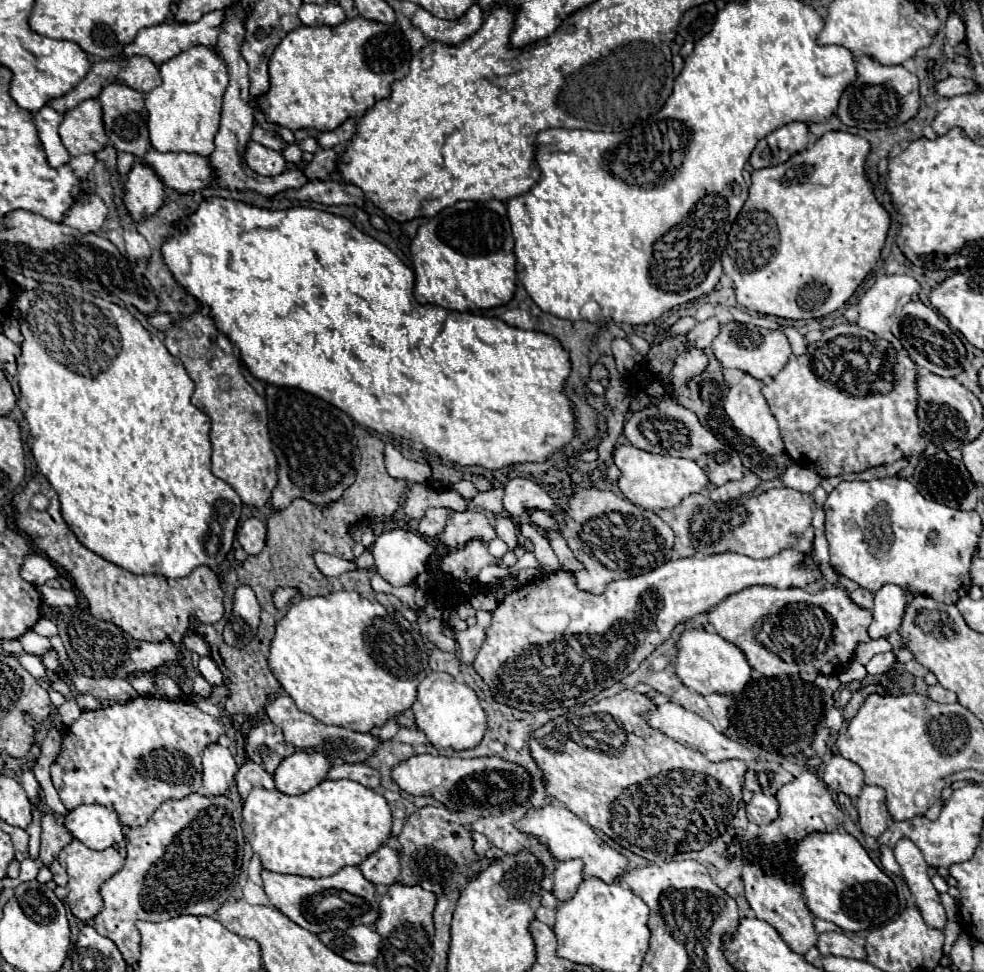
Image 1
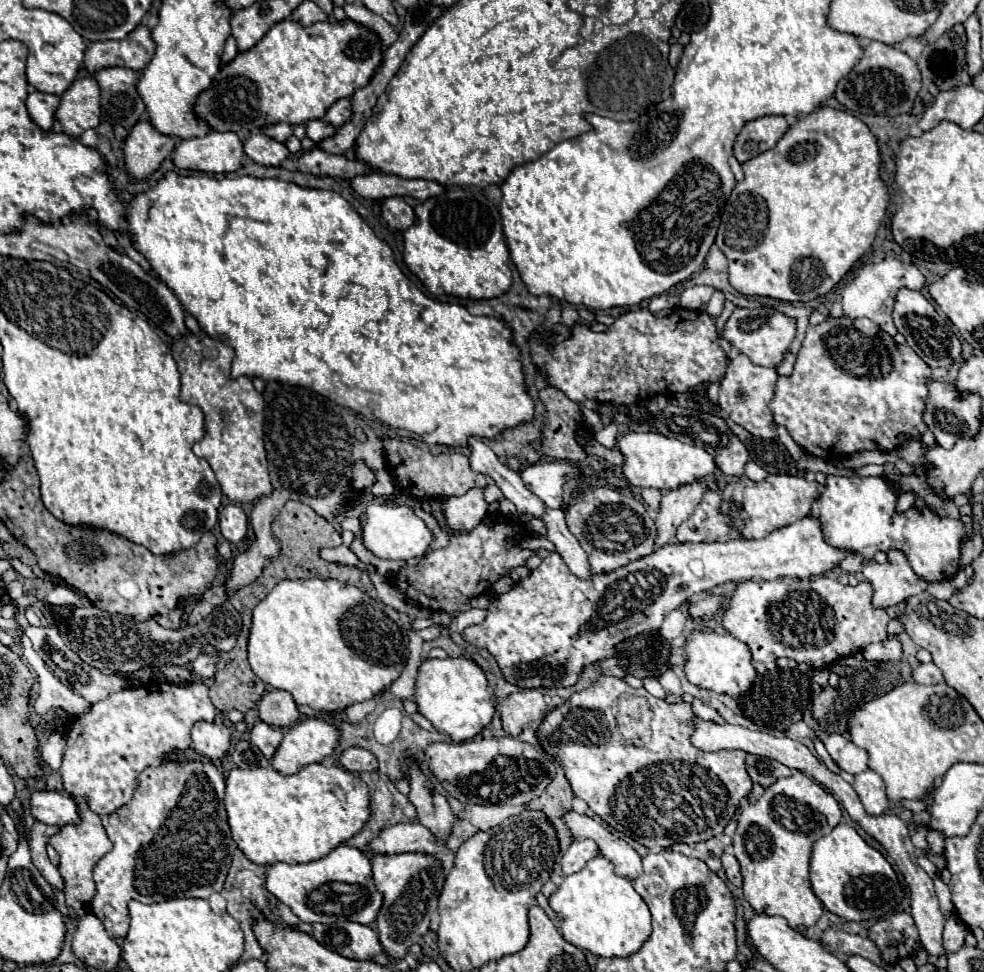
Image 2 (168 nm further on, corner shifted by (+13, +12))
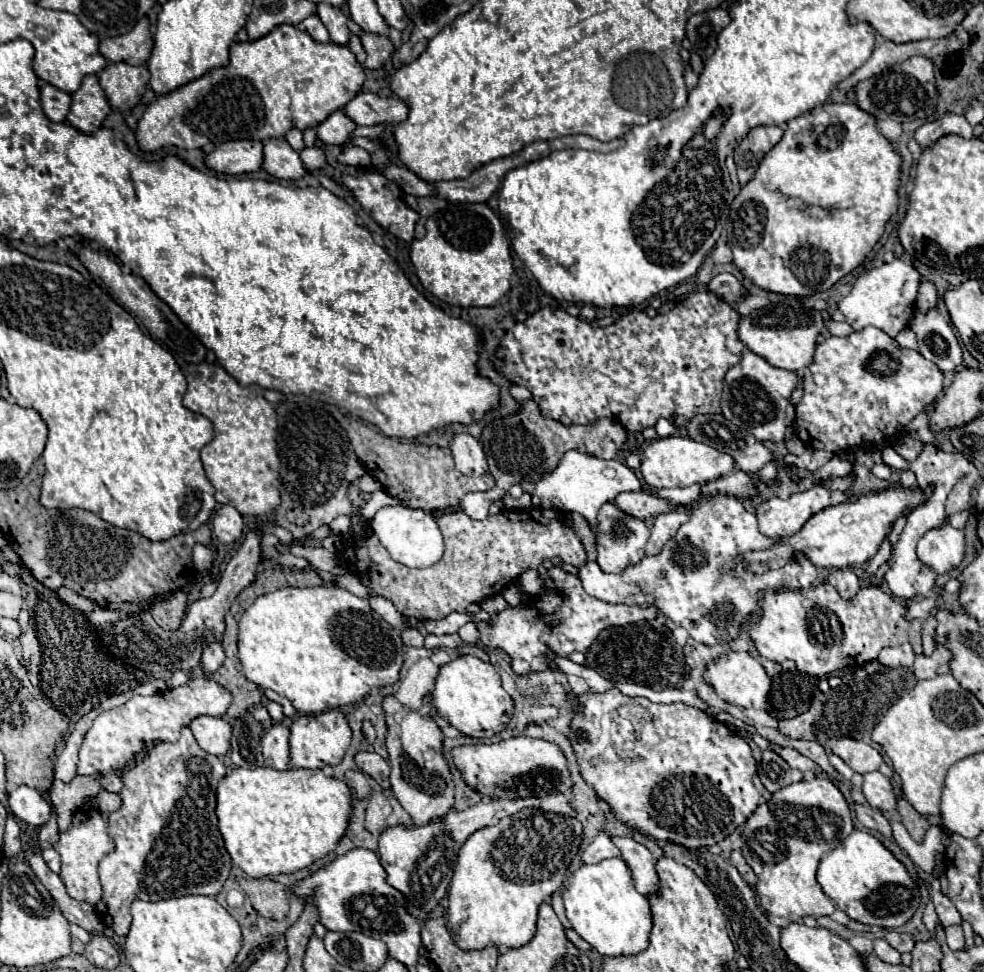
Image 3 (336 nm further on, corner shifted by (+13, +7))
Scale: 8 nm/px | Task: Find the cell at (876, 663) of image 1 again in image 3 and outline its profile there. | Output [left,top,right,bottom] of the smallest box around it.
[878,643,914,667]

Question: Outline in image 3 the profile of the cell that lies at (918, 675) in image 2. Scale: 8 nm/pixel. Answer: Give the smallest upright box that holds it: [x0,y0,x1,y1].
[914,643,952,679]

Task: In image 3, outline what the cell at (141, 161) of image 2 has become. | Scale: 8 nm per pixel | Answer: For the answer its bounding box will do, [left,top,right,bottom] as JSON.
[136,23,364,151]

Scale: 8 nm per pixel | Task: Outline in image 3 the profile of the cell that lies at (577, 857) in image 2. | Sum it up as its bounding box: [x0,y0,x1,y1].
[582,831,620,863]

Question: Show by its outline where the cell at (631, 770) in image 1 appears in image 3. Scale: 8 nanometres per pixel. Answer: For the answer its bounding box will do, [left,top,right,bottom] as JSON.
[570,687,760,849]

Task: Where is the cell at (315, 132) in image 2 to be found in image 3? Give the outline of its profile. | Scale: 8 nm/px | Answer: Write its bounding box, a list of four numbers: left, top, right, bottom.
[318,111,356,145]

